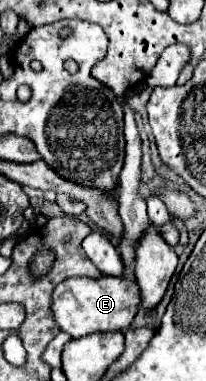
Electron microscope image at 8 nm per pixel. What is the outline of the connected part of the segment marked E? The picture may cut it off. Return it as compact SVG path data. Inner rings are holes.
M101 276L101 278L69 278L57 284L53 292L53 316L57 326L71 334L73 338L81 338L93 332L113 332L125 330L133 322L139 310L141 294L135 280L127 276Z

